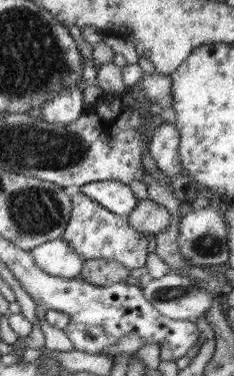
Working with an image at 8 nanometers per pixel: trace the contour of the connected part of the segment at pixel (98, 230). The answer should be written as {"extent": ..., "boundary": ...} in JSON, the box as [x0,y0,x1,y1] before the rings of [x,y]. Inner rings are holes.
{"extent":[62,186,148,270],"boundary":[[[78,186],[65,188],[65,193],[72,203],[71,218],[66,224],[62,239],[67,241],[82,258],[107,259],[122,263],[129,270],[144,267],[148,257],[147,234],[138,231],[128,223],[126,217],[116,215],[114,212],[92,201],[88,196],[81,193]]]}

